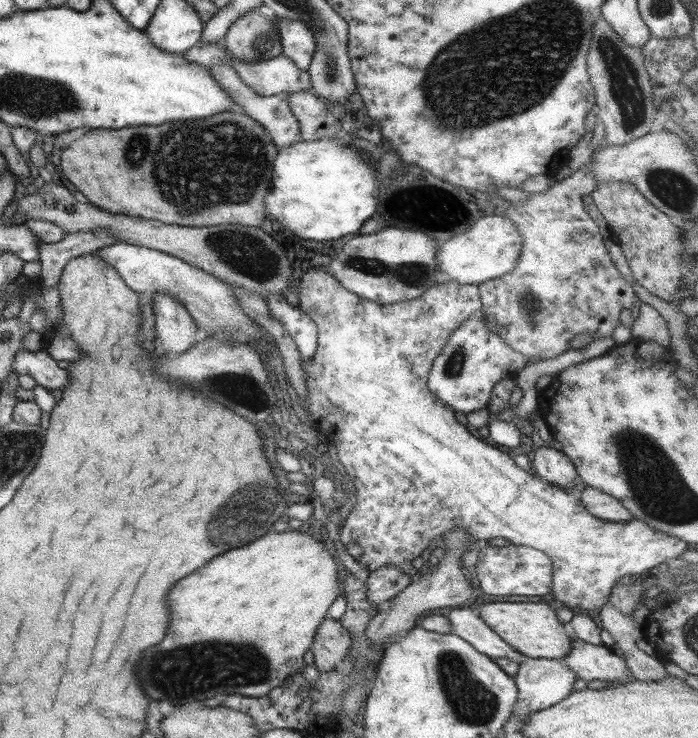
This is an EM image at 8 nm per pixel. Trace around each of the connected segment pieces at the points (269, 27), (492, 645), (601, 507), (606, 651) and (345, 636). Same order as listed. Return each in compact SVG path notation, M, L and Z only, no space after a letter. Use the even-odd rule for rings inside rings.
M257 10L236 18L221 39L232 60L259 63L281 53L274 19L261 17Z
M455 608L447 614L450 632L468 642L479 654L487 658L508 658L517 664L525 660L525 656L513 650L503 642L471 608Z
M585 487L578 497L585 510L595 519L605 522L627 522L632 519L631 514L618 500L604 494L601 490Z
M571 634L570 649L564 661L576 678L589 680L617 680L619 684L632 680L623 657L605 646L587 644Z
M326 616L316 628L310 646L312 664L319 672L333 671L335 664L343 660L351 645L350 634L340 622Z

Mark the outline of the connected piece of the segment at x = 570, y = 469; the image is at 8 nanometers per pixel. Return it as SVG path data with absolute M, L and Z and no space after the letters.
M546 444L537 448L533 454L530 467L535 470L537 478L561 490L571 490L575 484L575 478L578 477L572 460Z

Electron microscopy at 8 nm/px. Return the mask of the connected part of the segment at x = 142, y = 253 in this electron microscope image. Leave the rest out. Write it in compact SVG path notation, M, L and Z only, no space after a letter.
M121 242L103 246L94 254L108 266L112 266L133 292L144 295L165 293L179 301L194 322L203 328L207 337L218 337L224 332L235 334L235 338L241 339L242 342L261 340L261 336L255 330L257 326L253 327L253 321L243 312L228 284L200 268L185 264L185 261L163 252Z

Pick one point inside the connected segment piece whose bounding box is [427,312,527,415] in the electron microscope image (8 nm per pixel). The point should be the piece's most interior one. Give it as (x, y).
(462, 375)

